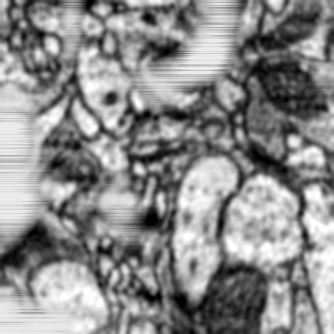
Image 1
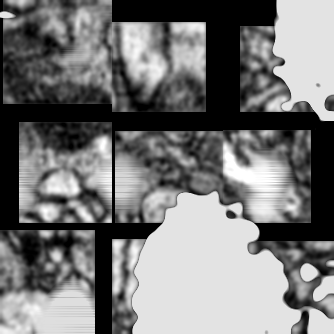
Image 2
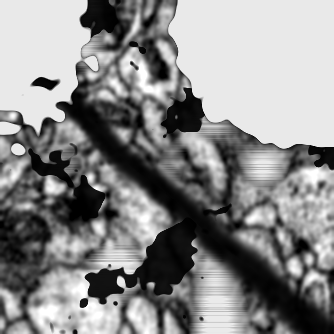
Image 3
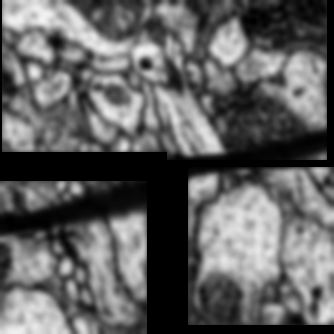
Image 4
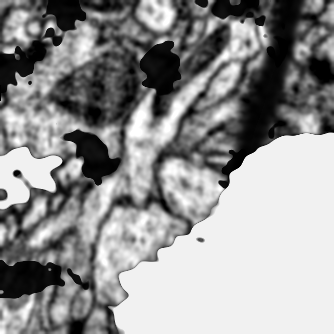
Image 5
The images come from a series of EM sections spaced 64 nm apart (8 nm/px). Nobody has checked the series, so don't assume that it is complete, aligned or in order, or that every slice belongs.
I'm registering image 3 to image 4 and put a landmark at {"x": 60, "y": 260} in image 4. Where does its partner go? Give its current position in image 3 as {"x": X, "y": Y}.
{"x": 105, "y": 238}

